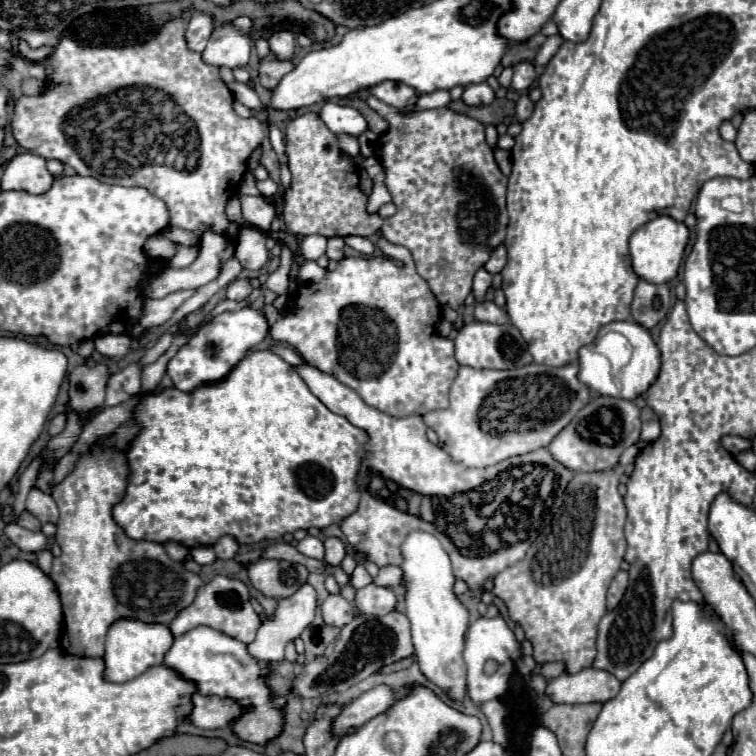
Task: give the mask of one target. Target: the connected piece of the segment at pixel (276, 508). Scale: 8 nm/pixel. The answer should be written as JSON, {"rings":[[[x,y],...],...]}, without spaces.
{"rings":[[[251,351],[247,353],[223,379],[217,383],[201,385],[193,391],[179,391],[177,387],[165,387],[159,393],[141,395],[139,403],[133,409],[133,423],[139,427],[139,435],[133,437],[129,447],[125,449],[125,459],[129,463],[127,475],[127,489],[123,499],[113,507],[115,523],[125,531],[131,539],[145,539],[155,543],[177,541],[189,549],[195,547],[211,547],[219,537],[231,535],[239,545],[251,545],[263,539],[279,541],[285,533],[295,533],[297,529],[311,529],[311,527],[329,527],[333,523],[341,523],[351,511],[355,511],[359,503],[359,493],[355,487],[355,477],[359,471],[359,463],[363,459],[363,445],[367,443],[365,431],[353,427],[345,417],[331,413],[315,395],[311,395],[305,381],[299,373],[285,363],[277,353],[265,351]]]}

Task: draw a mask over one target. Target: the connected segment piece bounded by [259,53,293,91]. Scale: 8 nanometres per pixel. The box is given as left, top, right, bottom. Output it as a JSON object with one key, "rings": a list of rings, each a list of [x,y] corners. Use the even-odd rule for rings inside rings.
{"rings":[[[273,53],[259,63],[259,81],[263,87],[267,87],[269,91],[273,91],[279,81],[283,79],[283,75],[287,75],[293,69],[291,61],[279,61]]]}

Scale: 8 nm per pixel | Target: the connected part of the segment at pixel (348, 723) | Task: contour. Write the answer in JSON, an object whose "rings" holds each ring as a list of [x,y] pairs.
{"rings":[[[379,685],[379,687],[363,693],[361,697],[357,697],[349,703],[349,707],[343,711],[343,715],[339,715],[339,719],[335,723],[335,733],[343,735],[343,731],[347,727],[365,725],[369,719],[387,713],[395,701],[397,701],[397,695],[389,685]]]}

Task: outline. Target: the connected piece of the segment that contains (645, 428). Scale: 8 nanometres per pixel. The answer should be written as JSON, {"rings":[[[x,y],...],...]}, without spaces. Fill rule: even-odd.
{"rings":[[[649,421],[643,423],[638,443],[646,445],[657,439],[660,433],[661,433],[661,427],[658,421]]]}

